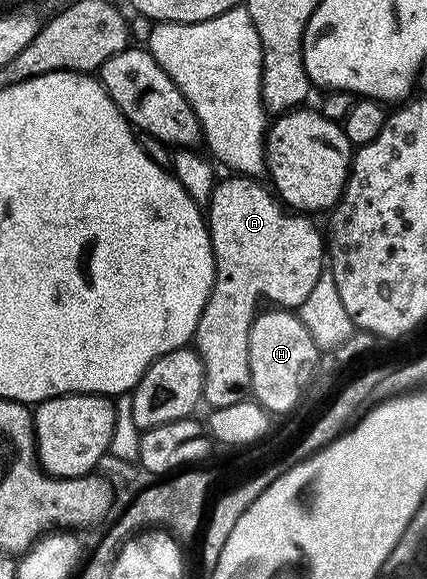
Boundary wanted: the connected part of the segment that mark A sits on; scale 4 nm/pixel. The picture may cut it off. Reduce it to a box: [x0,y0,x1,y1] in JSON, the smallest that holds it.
[194,174,326,408]

